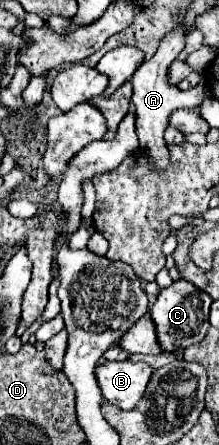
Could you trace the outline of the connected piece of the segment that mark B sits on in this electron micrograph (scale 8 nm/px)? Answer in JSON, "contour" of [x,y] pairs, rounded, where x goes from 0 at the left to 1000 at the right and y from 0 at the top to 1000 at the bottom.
{"contour":[[[489,811],[443,820],[434,847],[479,901],[543,919],[607,919],[662,883],[662,865],[689,852],[689,825],[607,811]]]}

